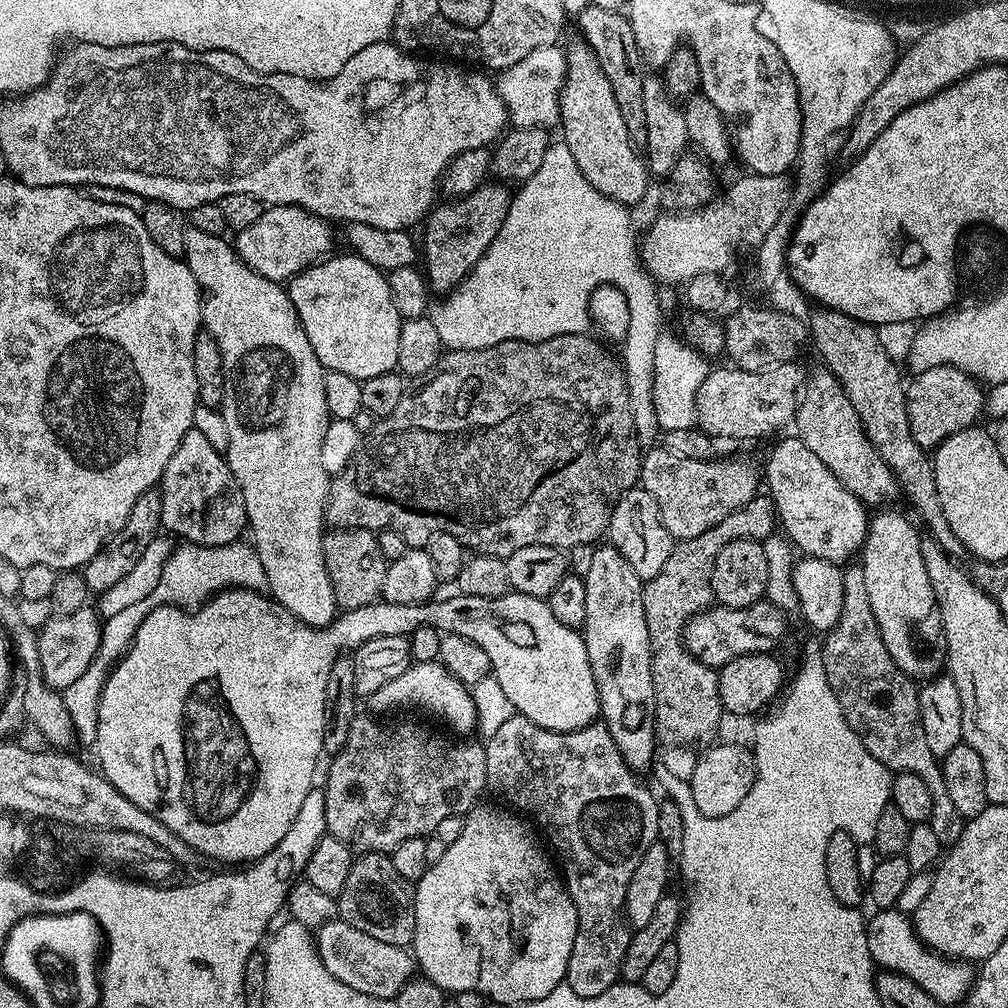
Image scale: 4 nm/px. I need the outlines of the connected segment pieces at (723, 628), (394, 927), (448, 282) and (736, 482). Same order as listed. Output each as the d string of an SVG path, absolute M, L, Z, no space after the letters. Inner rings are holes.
M763 599L745 608L705 608L684 627L684 645L706 666L717 670L726 662L746 654L772 652L784 636L784 616L768 603L767 599Z
M365 852L352 862L350 878L342 886L338 897L339 919L350 926L358 926L362 934L390 942L390 946L408 948L414 938L416 925L416 898L413 885L398 874L391 855L382 852Z
M485 182L470 194L444 202L448 204L437 203L428 213L422 224L422 268L435 291L437 288L444 292L440 294L448 294L457 284L463 284L482 254L486 254L490 242L498 238L498 230L502 230L502 222L506 222L513 198L513 193L504 188L507 187L500 182Z
M663 446L643 453L639 483L658 502L660 517L673 541L698 538L710 526L718 526L726 514L734 514L758 494L758 468L748 460L695 460L675 456Z

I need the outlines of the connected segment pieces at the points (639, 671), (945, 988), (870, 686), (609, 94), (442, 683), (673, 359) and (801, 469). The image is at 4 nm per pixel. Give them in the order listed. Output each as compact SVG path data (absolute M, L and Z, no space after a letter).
M604 542L594 547L594 559L590 570L582 577L586 586L586 618L582 625L582 635L590 654L590 666L594 670L594 680L600 695L600 716L610 730L610 738L618 746L628 767L637 774L652 764L652 755L658 749L656 739L656 691L652 677L652 647L650 634L646 630L646 610L644 609L645 581L634 574L630 562L618 554L611 543Z
M880 910L877 916L867 921L868 945L872 955L873 965L889 972L897 972L910 982L916 982L930 994L930 998L937 1000L942 1006L959 1005L964 996L972 989L974 968L971 963L962 960L950 960L947 956L940 955L928 948L916 936L911 919L903 912L897 910Z
M852 562L843 569L842 578L842 618L823 637L820 653L822 662L826 666L826 678L830 678L830 686L838 698L838 706L842 706L842 714L846 722L858 734L862 746L882 762L889 772L909 772L918 774L930 790L930 802L932 810L928 824L934 830L938 842L942 846L951 846L958 842L966 823L962 814L958 814L958 806L954 806L950 798L950 790L946 790L946 778L941 761L930 754L930 745L926 742L926 730L922 730L922 714L920 713L920 693L917 681L906 675L890 658L890 650L886 650L886 642L882 642L882 634L878 630L878 622L874 622L874 610L870 610L870 597L866 591L866 574L864 565L860 562Z
M577 42L567 45L566 55L568 69L560 92L562 142L568 145L583 177L596 190L620 204L633 206L645 196L648 188L650 173L647 161L637 145L632 143L615 101L614 90L606 74L602 74L602 66L598 58L594 58L594 50L590 50L588 44Z
M439 662L413 663L412 667L406 670L406 674L394 678L394 682L386 682L382 690L373 694L370 704L377 708L377 713L384 712L387 708L425 708L426 711L433 712L438 719L445 720L456 734L468 734L471 733L468 731L477 727L476 706L472 701L471 691L462 681L451 676Z
M664 330L654 342L654 414L658 414L658 426L664 432L697 427L698 390L702 390L702 382L706 382L710 371L706 357L676 336Z
M789 434L785 440L778 441L769 450L764 468L762 464L762 476L763 479L764 476L768 479L766 492L771 496L772 505L776 508L779 527L782 532L784 528L785 534L801 548L804 556L843 565L855 557L852 556L855 552L857 555L863 549L864 540L868 537L869 509L853 492L846 490L846 486L842 486L842 482L838 482L834 474L830 474L829 468L818 459L818 454L814 454L814 450L810 450L810 446L806 446L806 442L802 442L799 436Z

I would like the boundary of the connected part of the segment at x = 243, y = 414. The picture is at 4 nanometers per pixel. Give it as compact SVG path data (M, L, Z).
M185 227L182 257L206 293L203 327L222 350L222 411L230 434L226 459L246 502L250 540L266 566L272 599L311 628L325 628L338 615L324 561L324 503L330 483L322 470L322 438L330 419L322 386L326 369L318 362L287 291L246 266L226 241L224 236Z

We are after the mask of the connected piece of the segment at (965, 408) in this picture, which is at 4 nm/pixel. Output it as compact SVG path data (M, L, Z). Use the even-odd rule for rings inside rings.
M939 364L915 373L907 381L906 414L910 418L910 434L914 434L914 442L926 450L934 450L950 434L958 434L958 430L971 428L986 408L986 392L981 381L966 374L953 364Z

